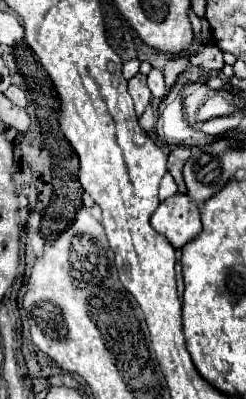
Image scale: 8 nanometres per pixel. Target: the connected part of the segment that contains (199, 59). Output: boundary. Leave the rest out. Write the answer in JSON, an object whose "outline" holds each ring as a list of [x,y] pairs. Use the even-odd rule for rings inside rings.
{"outline":[[[214,44],[202,46],[196,54],[188,56],[188,60],[190,60],[190,64],[200,66],[200,68],[204,68],[204,70],[222,70],[222,66],[224,66],[222,52],[220,52]]]}

